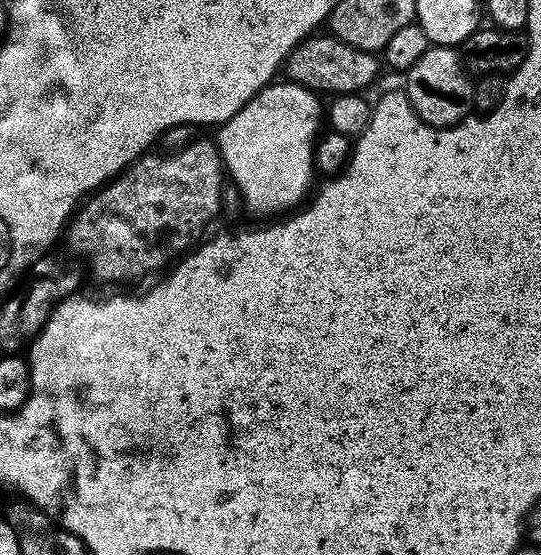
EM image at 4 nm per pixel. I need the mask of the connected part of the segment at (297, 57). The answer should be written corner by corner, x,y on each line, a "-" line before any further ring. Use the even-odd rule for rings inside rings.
311,34
306,39
299,42
298,45
290,52
284,65
284,72
287,72
289,79
293,83
309,88
315,94
323,94
322,92
334,92
333,94
359,94
378,76
378,60
379,57
372,52
365,52
356,46
348,46
348,42
338,40
332,34
326,36
318,36
319,34

